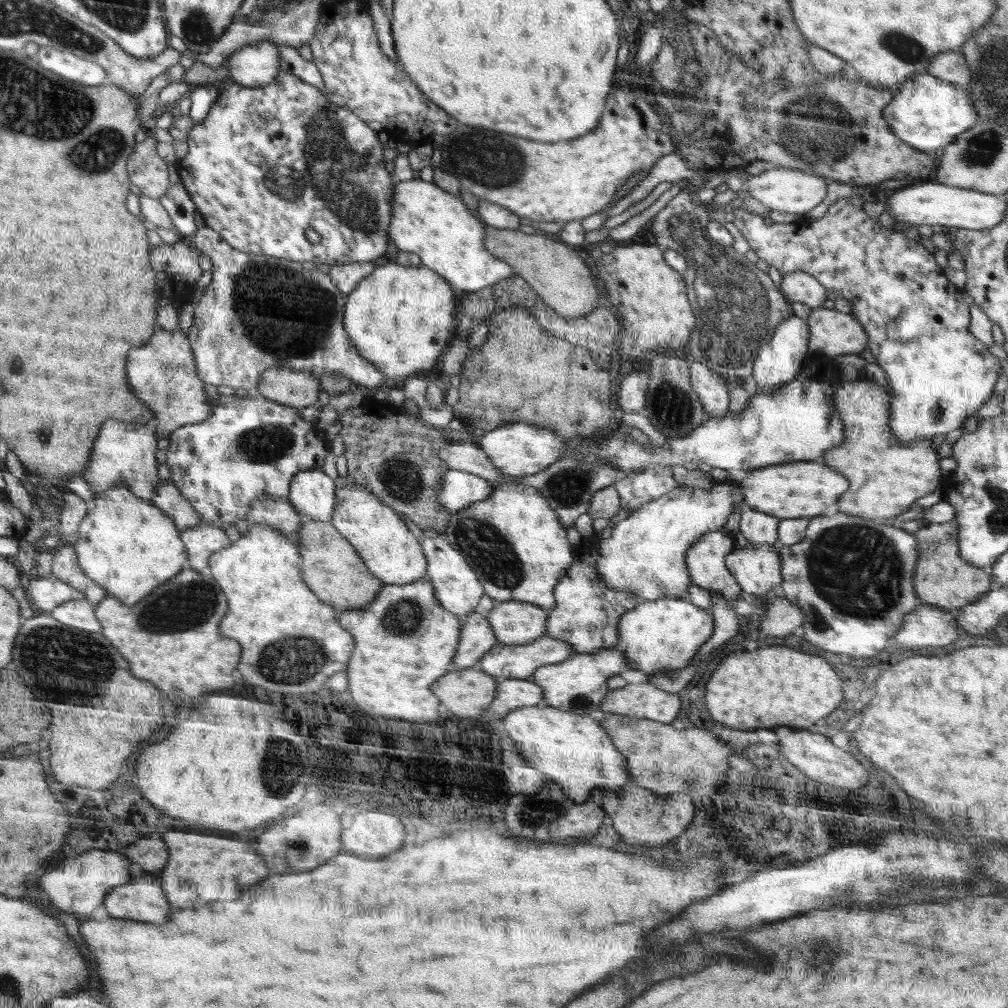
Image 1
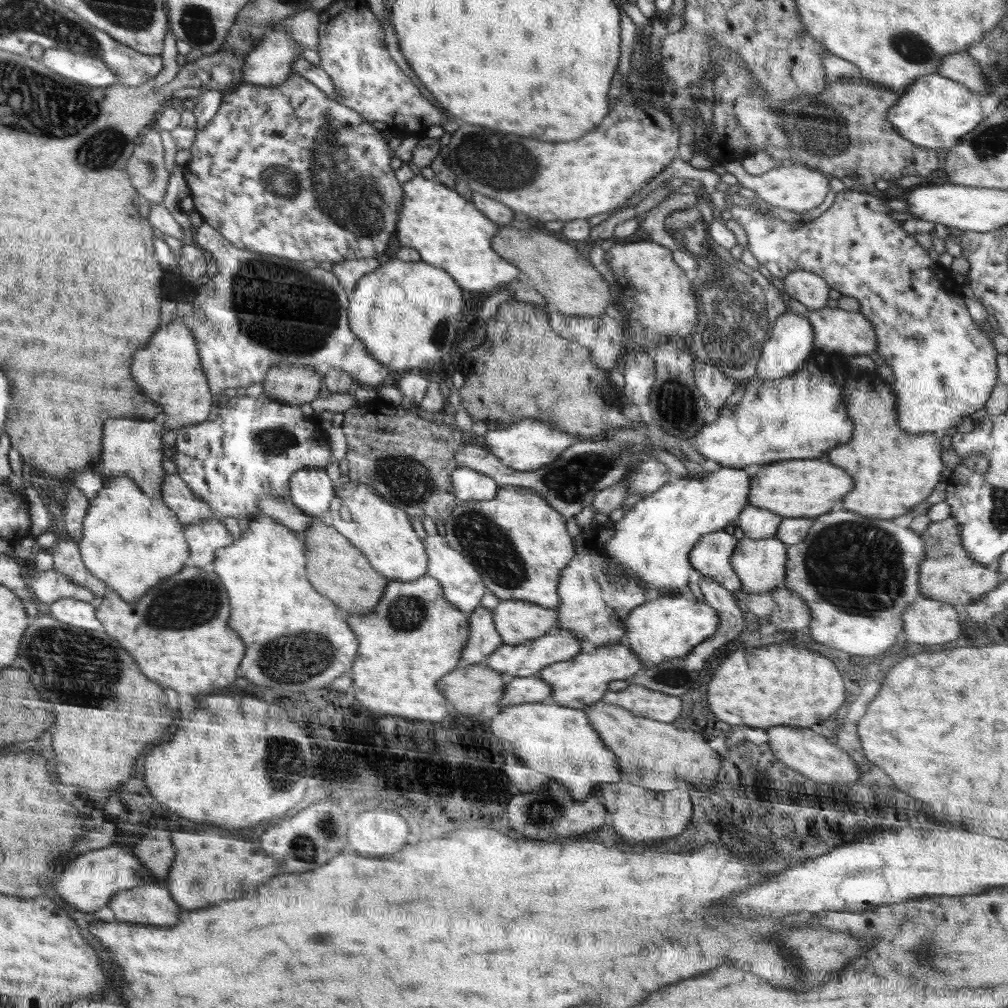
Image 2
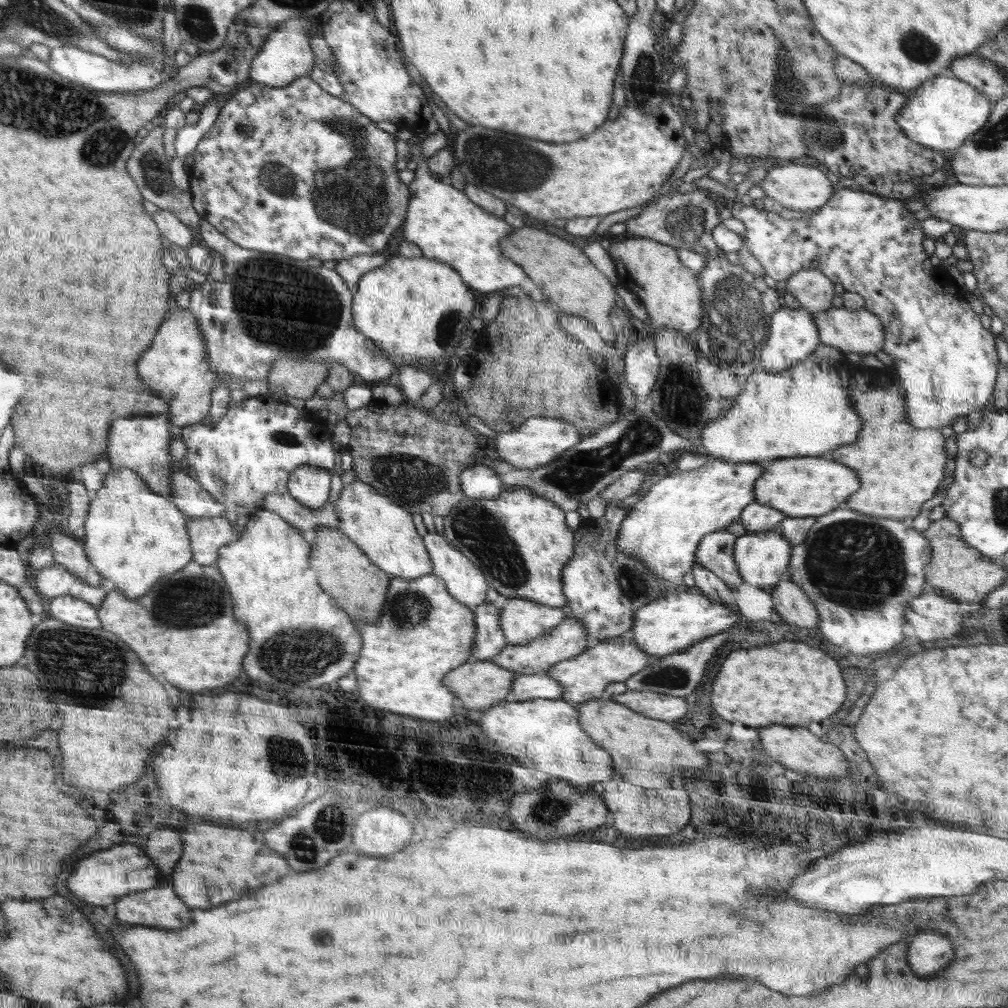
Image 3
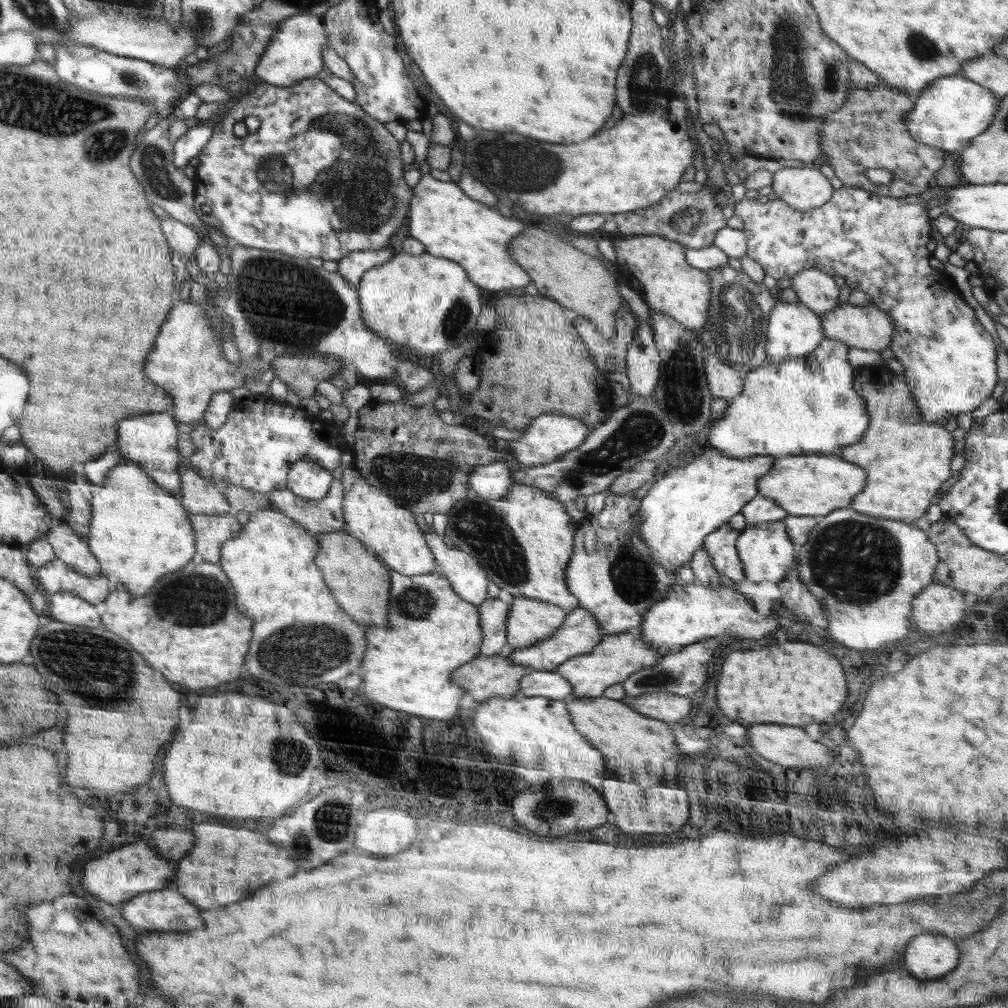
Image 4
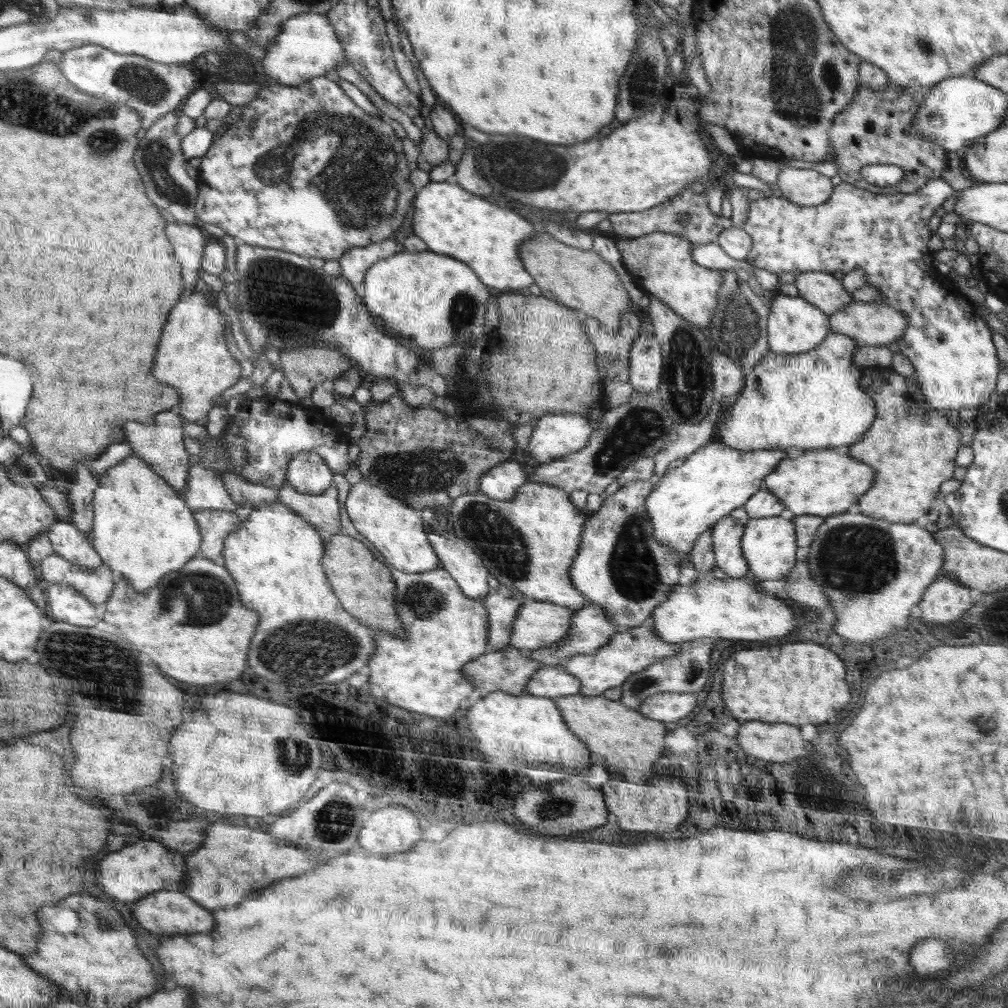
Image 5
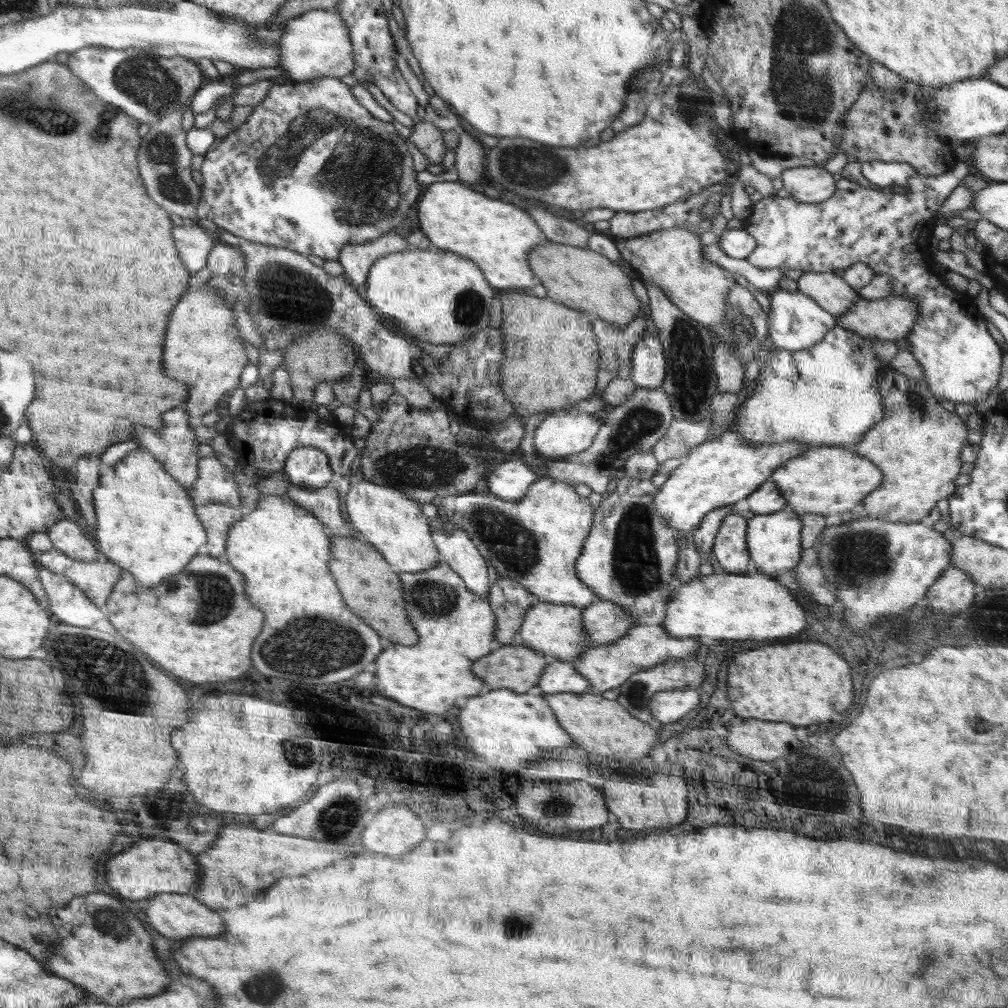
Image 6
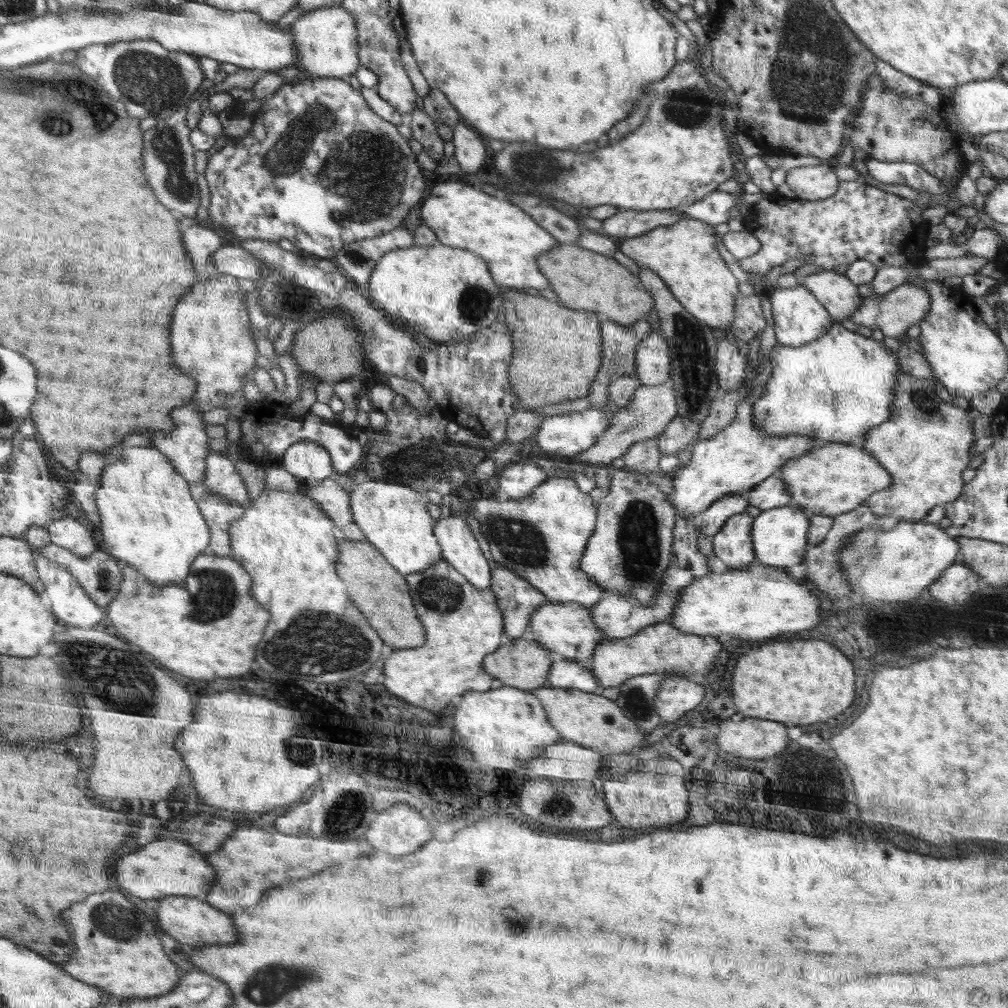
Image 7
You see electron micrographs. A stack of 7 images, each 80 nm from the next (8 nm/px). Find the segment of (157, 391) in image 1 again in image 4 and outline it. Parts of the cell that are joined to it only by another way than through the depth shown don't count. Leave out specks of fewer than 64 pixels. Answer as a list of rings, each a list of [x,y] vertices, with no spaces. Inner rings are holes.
[[[192,299],[181,301],[172,308],[168,321],[164,322],[163,330],[156,338],[156,350],[152,350],[152,358],[148,358],[148,366],[144,366],[144,370],[148,370],[152,384],[165,388],[174,399],[172,412],[178,422],[194,424],[194,420],[200,420],[210,408],[210,396],[220,390],[240,388],[246,382],[247,377],[238,366],[222,358],[222,340],[219,338],[216,329],[212,330],[212,318]]]

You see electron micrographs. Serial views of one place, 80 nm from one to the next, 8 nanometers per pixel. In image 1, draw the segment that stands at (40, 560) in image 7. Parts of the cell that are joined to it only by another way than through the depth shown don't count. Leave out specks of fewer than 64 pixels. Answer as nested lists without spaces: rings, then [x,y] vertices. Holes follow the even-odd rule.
[[[86,599],[63,602],[49,614],[52,615],[52,618],[59,619],[68,626],[88,632],[100,632],[100,628],[102,628],[95,607]]]

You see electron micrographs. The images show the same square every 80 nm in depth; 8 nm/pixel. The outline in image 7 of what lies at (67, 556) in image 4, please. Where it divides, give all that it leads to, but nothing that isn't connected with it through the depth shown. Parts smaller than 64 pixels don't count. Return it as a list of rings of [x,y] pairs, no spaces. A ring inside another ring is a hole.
[[[65,516],[47,526],[52,544],[63,546],[80,556],[90,556],[94,553],[92,534],[74,518]]]

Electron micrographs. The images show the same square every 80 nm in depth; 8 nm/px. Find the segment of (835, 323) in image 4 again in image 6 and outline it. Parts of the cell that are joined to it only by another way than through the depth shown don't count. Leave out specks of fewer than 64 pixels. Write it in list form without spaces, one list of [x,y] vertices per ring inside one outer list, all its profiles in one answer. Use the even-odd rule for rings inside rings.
[[[894,295],[879,300],[860,299],[854,306],[848,308],[846,314],[837,317],[836,325],[858,334],[864,340],[896,341],[909,335],[918,314],[920,314],[920,305],[911,296],[898,297],[898,295]]]

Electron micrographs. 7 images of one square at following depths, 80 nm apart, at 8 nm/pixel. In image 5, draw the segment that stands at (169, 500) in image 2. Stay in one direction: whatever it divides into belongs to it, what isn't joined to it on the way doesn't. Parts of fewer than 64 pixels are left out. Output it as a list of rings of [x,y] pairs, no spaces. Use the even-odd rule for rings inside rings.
[[[194,462],[188,478],[187,489],[183,492],[187,506],[192,511],[202,509],[236,510],[230,500],[220,476],[212,472],[212,467]]]

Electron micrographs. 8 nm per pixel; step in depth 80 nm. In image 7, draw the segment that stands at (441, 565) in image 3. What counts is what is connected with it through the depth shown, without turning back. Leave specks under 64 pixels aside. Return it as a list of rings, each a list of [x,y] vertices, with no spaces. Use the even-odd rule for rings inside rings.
[[[451,514],[436,523],[435,535],[442,549],[442,560],[459,570],[480,591],[490,589],[490,564],[482,558],[476,538],[465,519]]]

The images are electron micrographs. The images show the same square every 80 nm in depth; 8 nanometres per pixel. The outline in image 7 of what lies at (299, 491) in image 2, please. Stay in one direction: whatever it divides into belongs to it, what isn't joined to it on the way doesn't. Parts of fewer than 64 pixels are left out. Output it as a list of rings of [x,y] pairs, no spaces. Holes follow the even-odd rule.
[[[304,440],[292,445],[284,453],[281,464],[292,476],[308,485],[326,481],[332,474],[329,451],[322,443],[313,440]]]

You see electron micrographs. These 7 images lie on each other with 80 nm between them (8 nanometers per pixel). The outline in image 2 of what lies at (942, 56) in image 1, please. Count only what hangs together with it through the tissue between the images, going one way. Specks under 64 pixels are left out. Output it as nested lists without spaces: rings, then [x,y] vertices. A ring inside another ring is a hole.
[[[967,51],[943,56],[935,73],[959,82],[980,95],[990,93],[990,89],[988,89],[990,84],[987,84],[987,80],[983,78],[979,62],[976,62]]]

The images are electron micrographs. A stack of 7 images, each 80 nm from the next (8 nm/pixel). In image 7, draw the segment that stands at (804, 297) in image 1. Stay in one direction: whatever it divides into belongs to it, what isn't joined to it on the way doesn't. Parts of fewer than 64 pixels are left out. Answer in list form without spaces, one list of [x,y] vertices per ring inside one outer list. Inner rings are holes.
[[[836,270],[821,271],[799,279],[799,284],[805,286],[835,323],[848,324],[849,318],[862,306],[863,298],[858,292],[858,286],[846,277],[836,273]]]

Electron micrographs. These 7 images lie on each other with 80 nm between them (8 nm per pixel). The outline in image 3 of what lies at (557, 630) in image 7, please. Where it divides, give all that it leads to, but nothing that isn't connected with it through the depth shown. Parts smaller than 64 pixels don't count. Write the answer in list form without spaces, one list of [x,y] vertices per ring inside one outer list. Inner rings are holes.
[[[510,599],[502,607],[500,625],[507,644],[525,645],[543,637],[566,618],[560,607],[546,606],[531,599]]]

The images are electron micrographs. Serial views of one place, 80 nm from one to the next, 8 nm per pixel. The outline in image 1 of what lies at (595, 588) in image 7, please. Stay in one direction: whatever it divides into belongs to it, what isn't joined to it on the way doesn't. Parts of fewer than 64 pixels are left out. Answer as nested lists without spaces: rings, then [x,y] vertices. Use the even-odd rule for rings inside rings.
[[[505,483],[498,486],[491,496],[476,501],[466,509],[451,515],[452,526],[447,526],[448,542],[464,557],[468,566],[476,572],[484,594],[497,602],[530,602],[549,611],[555,602],[555,586],[566,576],[568,567],[574,562],[576,551],[569,543],[567,529],[559,515],[552,510],[547,499],[533,486],[522,483]]]

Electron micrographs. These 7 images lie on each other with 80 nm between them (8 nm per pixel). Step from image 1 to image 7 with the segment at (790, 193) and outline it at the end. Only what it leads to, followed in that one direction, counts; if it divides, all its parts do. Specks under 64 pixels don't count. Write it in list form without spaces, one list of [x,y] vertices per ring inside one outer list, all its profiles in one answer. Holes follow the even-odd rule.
[[[831,164],[796,167],[787,172],[786,184],[802,201],[824,200],[837,190],[839,182]]]

